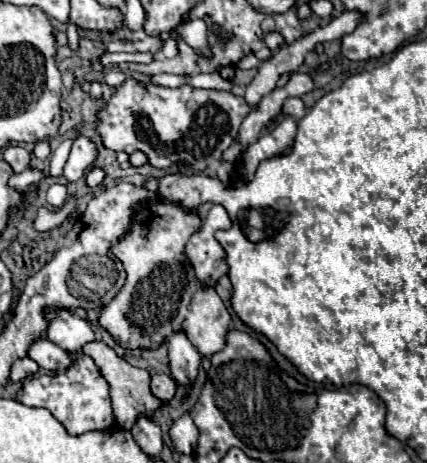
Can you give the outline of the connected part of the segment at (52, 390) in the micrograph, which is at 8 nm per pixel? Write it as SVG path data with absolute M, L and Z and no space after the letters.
M79 354L79 358L65 370L25 380L23 388L17 394L17 400L31 408L47 408L65 426L65 430L71 432L71 436L81 436L83 432L93 430L117 428L109 396L109 384L99 372L93 358L85 354Z

